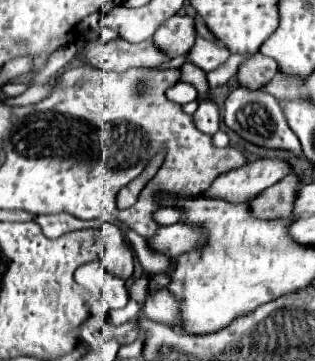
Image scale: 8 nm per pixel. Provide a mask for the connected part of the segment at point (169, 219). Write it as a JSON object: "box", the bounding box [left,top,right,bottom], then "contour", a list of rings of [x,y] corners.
{"box":[155,206,183,226],"contour":[[[165,206],[161,208],[161,212],[155,212],[155,222],[167,226],[167,224],[175,224],[183,218],[183,208],[181,206]]]}

